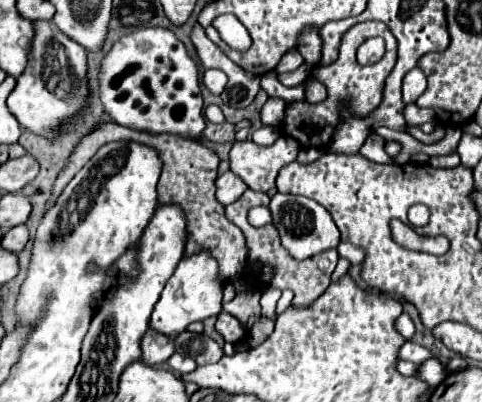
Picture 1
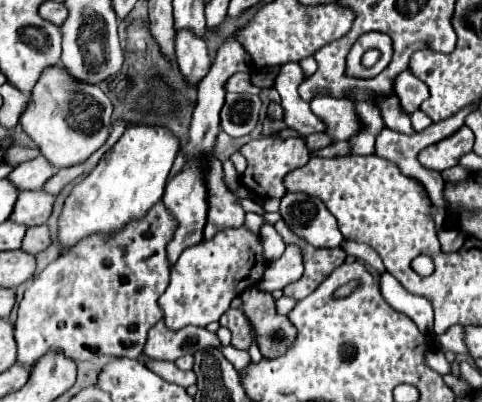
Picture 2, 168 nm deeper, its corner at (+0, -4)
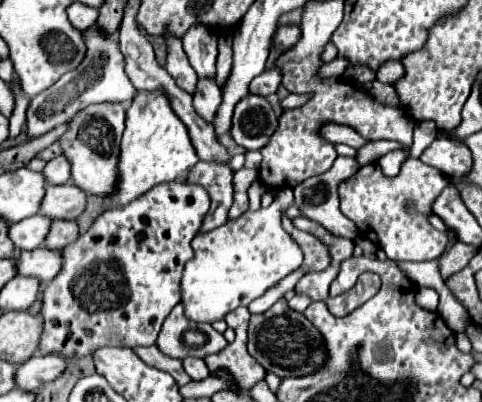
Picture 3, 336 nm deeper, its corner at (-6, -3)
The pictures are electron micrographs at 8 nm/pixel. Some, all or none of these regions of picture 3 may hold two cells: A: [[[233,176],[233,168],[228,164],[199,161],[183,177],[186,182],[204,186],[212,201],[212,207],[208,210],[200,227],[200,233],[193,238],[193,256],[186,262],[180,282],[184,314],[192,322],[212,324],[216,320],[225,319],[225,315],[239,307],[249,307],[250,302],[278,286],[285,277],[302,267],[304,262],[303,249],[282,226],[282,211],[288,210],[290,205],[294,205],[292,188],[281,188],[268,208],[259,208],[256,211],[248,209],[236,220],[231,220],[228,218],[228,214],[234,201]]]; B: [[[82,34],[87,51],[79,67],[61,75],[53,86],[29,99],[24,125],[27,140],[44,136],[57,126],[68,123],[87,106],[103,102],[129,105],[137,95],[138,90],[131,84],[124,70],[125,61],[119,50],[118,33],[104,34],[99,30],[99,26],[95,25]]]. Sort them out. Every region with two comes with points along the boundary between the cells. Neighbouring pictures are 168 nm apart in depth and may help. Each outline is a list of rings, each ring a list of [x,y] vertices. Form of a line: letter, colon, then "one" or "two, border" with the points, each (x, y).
A: two, border (229, 218), (226, 222), (200, 233)
B: one

